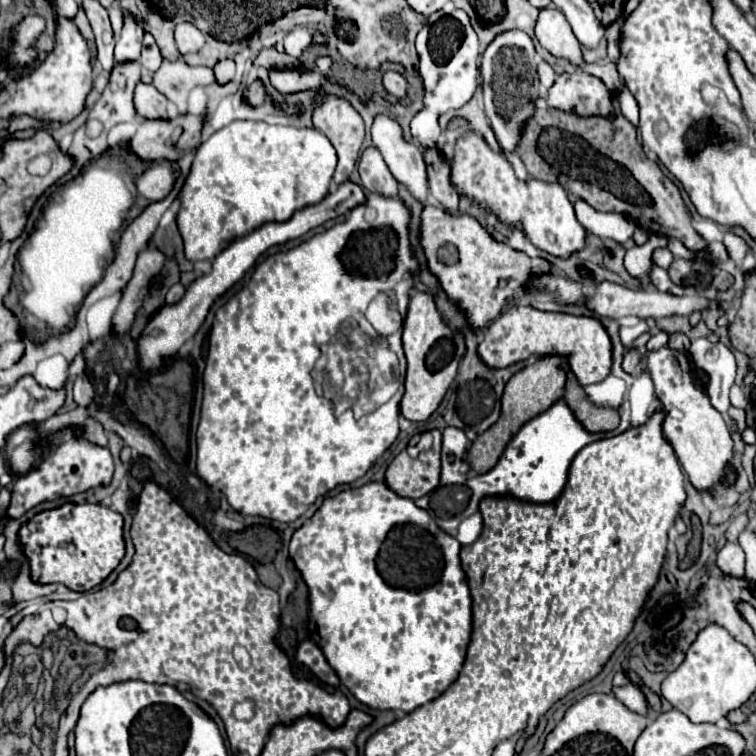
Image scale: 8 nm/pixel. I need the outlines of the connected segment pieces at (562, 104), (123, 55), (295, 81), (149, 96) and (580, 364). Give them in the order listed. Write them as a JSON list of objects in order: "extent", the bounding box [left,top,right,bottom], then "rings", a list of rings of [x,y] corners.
[{"extent":[547,73,615,117],"rings":[[[563,73],[557,77],[555,85],[549,89],[547,103],[565,113],[575,113],[581,117],[601,115],[613,117],[615,97],[601,83],[601,79],[585,73]]]},{"extent":[115,13,143,63],"rings":[[[125,13],[123,31],[121,31],[121,37],[117,39],[117,45],[115,45],[115,61],[117,63],[139,61],[139,57],[141,57],[141,41],[143,41],[141,25],[137,25],[135,19],[129,13]]]},{"extent":[271,55,333,93],"rings":[[[323,55],[317,59],[317,69],[311,73],[307,73],[305,69],[291,69],[291,71],[273,69],[271,71],[271,83],[283,93],[293,93],[293,91],[309,89],[309,87],[321,87],[321,79],[329,71],[331,63],[333,63],[331,57]]]},{"extent":[133,83,169,119],"rings":[[[137,83],[133,103],[135,103],[137,113],[145,119],[169,119],[167,99],[153,85]]]},{"extent":[477,305,611,387],"rings":[[[513,305],[505,311],[505,315],[501,313],[483,331],[483,341],[479,343],[477,353],[487,367],[509,367],[513,363],[527,361],[531,355],[563,355],[583,387],[603,381],[611,371],[611,341],[605,327],[595,317],[547,313],[529,305]]]}]

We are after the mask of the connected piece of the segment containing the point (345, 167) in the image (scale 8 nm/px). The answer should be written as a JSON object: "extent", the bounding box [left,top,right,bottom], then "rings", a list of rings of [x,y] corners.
{"extent":[313,101,365,185],"rings":[[[327,101],[315,109],[313,125],[321,133],[325,133],[337,149],[339,163],[333,181],[337,185],[347,181],[351,171],[357,167],[357,159],[361,155],[361,143],[365,137],[363,119],[349,103]]]}

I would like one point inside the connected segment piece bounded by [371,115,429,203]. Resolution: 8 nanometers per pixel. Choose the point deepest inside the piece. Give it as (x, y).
(405, 161)

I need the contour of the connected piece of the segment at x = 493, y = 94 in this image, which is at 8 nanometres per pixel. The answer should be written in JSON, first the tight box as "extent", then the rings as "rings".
{"extent":[481,31,537,153],"rings":[[[519,31],[515,35],[497,37],[483,53],[481,77],[483,77],[485,115],[491,121],[491,127],[501,147],[509,153],[517,153],[517,147],[521,143],[521,131],[525,131],[525,123],[533,117],[535,111],[531,89],[537,79],[537,61],[535,61],[535,45],[531,37]]]}

